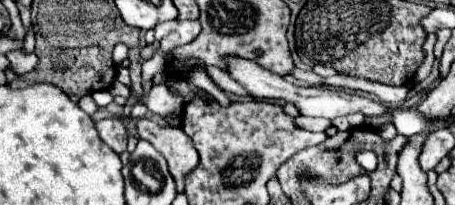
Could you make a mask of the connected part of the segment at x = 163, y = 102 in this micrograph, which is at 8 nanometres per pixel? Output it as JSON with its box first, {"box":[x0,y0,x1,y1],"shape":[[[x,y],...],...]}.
{"box":[140,85,184,117],"shape":[[[154,85],[152,91],[146,97],[140,97],[140,99],[148,105],[148,109],[152,113],[164,115],[164,117],[170,115],[170,113],[174,113],[174,111],[178,111],[184,105],[182,97],[174,95],[172,91],[168,91],[166,85]]]}

